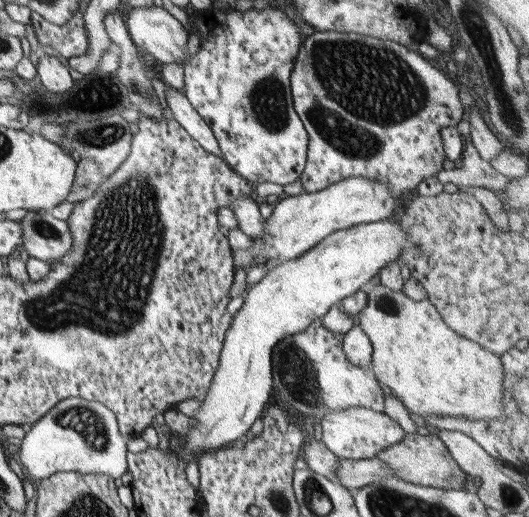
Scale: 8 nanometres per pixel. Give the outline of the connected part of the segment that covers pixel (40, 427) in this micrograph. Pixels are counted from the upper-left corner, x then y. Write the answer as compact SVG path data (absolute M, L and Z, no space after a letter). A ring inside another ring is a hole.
M81 397L66 398L30 426L30 432L25 434L22 445L18 446L18 461L32 483L60 472L103 473L115 479L128 471L127 438L120 434L114 412L100 402L89 402Z

